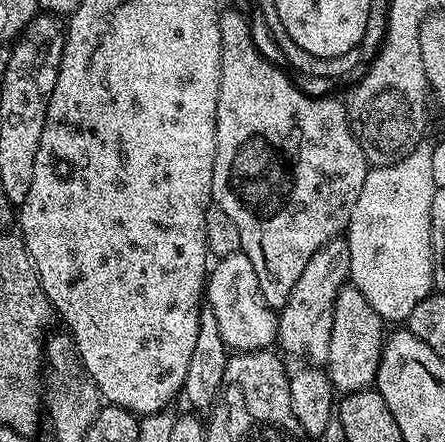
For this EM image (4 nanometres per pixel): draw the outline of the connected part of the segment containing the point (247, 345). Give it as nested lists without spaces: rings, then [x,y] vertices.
[[[241,250],[212,264],[207,275],[207,305],[211,313],[215,313],[219,337],[230,352],[264,351],[274,346],[278,312],[269,307],[267,301],[263,301],[259,277],[255,277],[251,261],[247,261]]]

